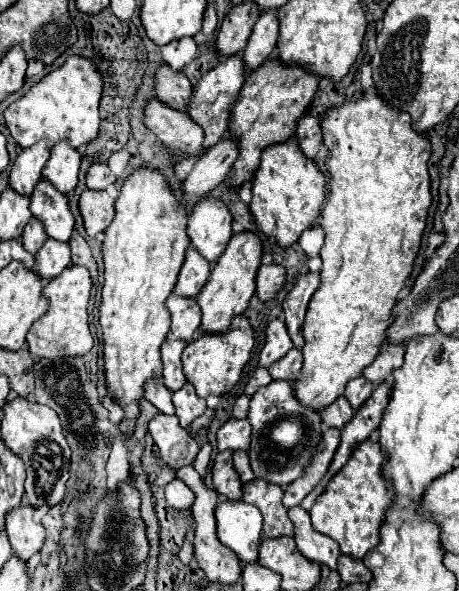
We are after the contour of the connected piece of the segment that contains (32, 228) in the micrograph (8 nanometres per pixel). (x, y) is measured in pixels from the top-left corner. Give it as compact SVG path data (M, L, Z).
M31 218L31 220L27 222L25 230L23 230L23 244L25 244L25 248L27 248L31 254L35 254L35 252L45 244L45 240L47 240L47 234L45 234L45 228L43 228L41 220Z

